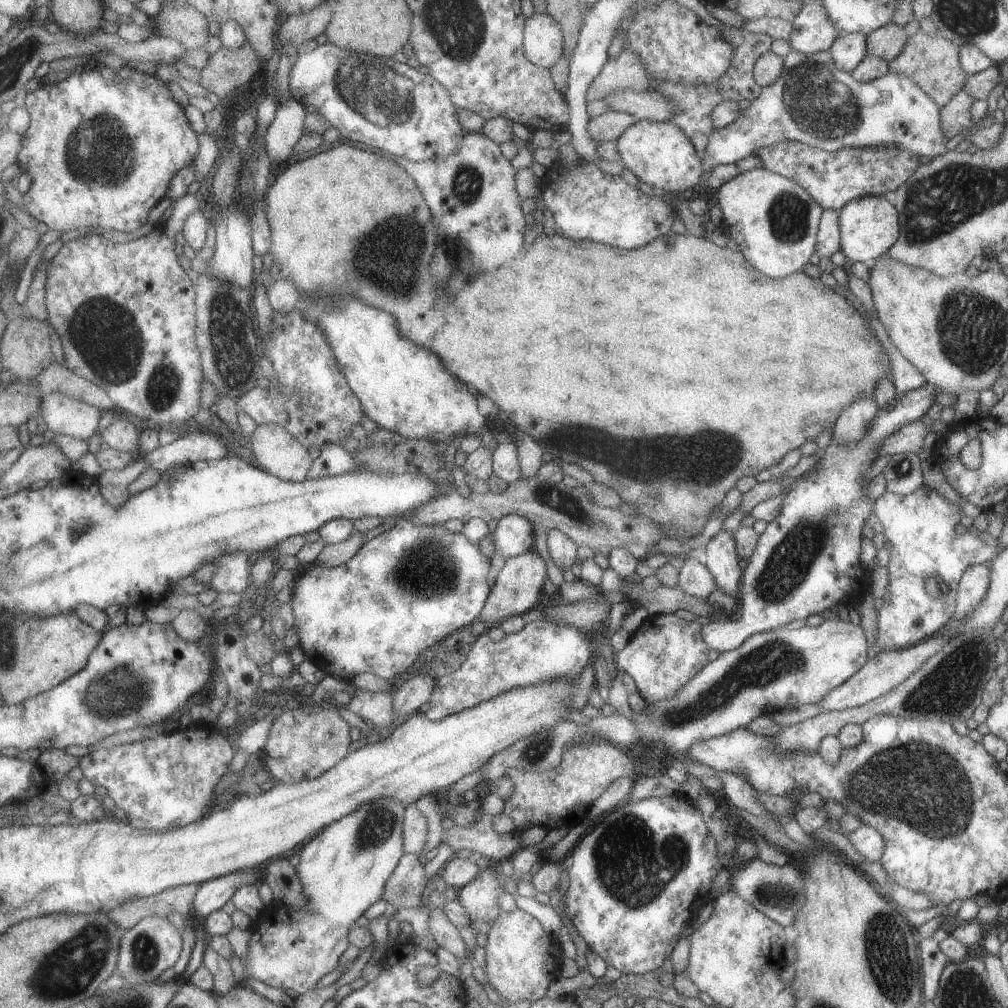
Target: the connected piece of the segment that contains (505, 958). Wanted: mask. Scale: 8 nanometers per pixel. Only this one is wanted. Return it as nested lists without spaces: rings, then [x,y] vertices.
[[[524,909],[504,911],[498,917],[487,946],[486,972],[490,983],[510,1001],[536,1002],[549,996],[551,984],[562,978],[563,951],[556,937],[534,914]]]

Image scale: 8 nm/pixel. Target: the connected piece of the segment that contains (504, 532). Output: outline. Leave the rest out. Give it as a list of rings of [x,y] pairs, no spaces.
[[[522,514],[506,516],[499,521],[497,531],[494,534],[497,554],[492,558],[500,557],[507,560],[534,549],[535,525],[530,518],[526,518]]]

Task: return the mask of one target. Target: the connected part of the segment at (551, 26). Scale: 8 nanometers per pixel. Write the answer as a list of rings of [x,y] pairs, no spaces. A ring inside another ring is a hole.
[[[535,13],[527,20],[526,54],[534,64],[551,69],[564,58],[566,33],[562,24],[550,13]]]

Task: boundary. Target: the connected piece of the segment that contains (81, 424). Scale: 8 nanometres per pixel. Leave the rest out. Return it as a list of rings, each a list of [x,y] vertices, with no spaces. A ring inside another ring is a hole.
[[[62,392],[48,394],[42,402],[42,415],[51,430],[80,440],[88,441],[96,434],[105,413],[97,406]]]

